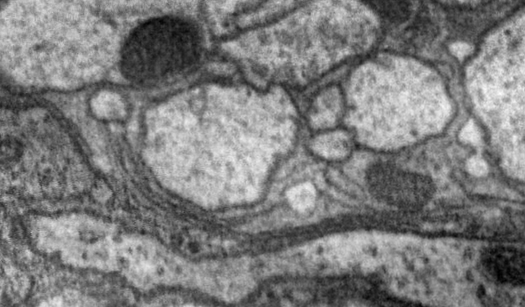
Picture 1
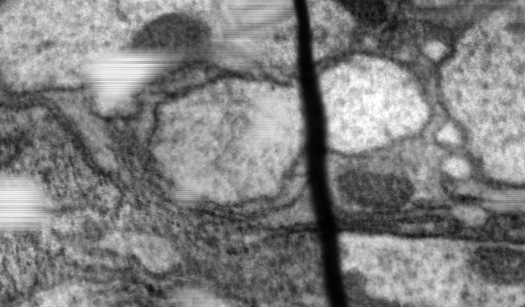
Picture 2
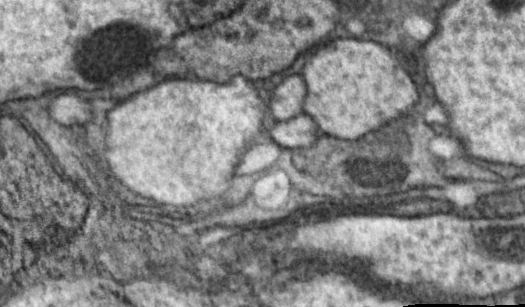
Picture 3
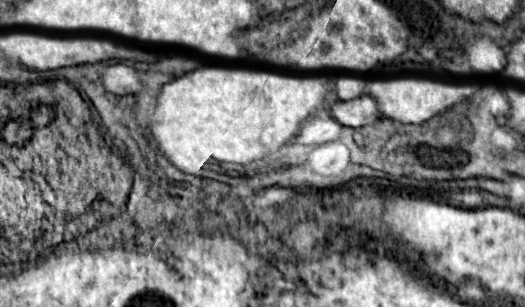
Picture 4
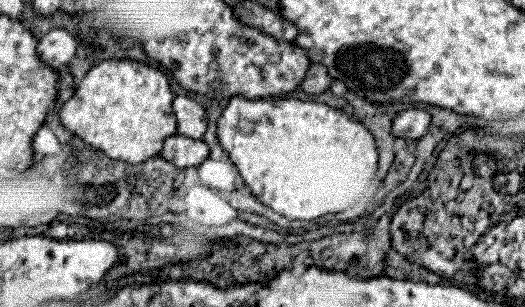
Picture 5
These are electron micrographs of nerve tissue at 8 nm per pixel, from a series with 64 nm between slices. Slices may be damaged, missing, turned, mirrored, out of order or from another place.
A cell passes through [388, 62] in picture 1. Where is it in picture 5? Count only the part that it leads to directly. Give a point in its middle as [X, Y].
[124, 108]

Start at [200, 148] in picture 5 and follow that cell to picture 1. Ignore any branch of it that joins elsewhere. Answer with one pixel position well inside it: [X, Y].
[333, 147]

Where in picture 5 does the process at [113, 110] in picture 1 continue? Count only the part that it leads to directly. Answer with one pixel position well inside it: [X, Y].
[413, 123]

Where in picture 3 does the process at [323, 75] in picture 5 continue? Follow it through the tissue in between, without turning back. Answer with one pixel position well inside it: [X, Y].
[168, 63]

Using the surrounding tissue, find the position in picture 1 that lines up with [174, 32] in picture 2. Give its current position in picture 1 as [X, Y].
[160, 36]

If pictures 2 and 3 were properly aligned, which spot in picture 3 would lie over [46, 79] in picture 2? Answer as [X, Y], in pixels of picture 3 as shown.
[9, 89]

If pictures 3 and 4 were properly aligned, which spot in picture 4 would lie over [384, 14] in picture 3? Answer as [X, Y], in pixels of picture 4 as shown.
[458, 42]

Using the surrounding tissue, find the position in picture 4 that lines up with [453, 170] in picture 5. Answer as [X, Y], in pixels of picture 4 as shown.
[71, 123]

